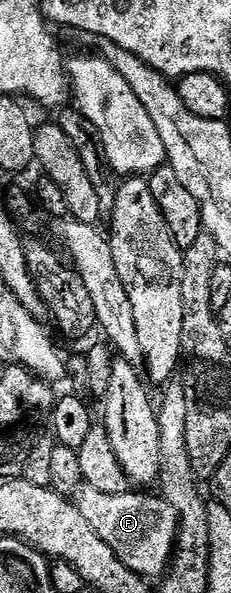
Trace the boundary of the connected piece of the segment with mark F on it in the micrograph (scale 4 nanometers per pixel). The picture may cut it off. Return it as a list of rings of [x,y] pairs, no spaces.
[[[81,482],[72,492],[72,502],[84,521],[100,533],[104,545],[108,545],[128,569],[143,577],[165,576],[178,541],[178,521],[172,505],[168,505],[161,494],[146,495],[150,493],[130,490],[134,489],[123,489],[118,495],[100,493],[92,489],[92,485]]]

